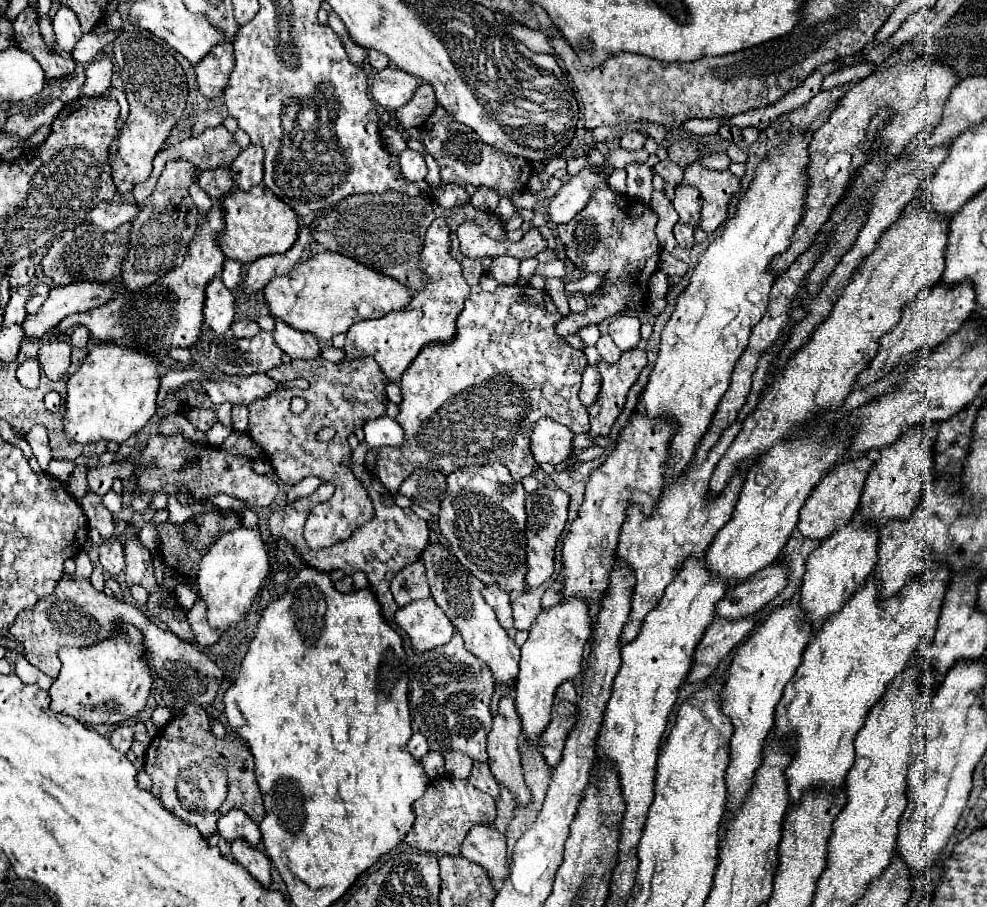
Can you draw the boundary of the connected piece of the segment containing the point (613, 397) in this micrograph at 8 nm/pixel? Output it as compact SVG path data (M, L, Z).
M630 349L622 353L620 361L606 363L598 361L598 371L602 375L602 385L596 401L588 407L590 415L590 435L608 435L616 417L620 415L628 389L638 379L640 371L646 367L646 353L640 349Z

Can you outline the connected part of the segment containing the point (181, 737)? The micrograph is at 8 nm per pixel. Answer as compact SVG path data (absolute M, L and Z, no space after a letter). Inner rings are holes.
M198 705L184 707L182 717L174 717L152 739L144 769L152 779L150 791L176 817L198 827L204 839L216 833L216 821L230 809L246 811L254 823L260 823L264 817L262 795L256 785L254 761L248 747L230 737L218 739L210 729L206 711Z

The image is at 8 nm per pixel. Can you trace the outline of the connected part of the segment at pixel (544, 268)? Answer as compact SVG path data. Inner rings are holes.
M554 259L554 261L548 261L548 263L538 263L534 273L542 275L542 277L564 277L566 269L564 269L564 263L560 259Z

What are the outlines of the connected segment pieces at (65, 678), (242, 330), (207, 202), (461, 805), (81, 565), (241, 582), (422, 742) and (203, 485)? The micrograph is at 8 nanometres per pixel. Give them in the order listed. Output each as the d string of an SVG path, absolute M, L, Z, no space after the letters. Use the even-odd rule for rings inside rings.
M118 623L118 631L96 645L90 647L62 647L58 651L62 669L48 689L50 709L56 713L70 715L80 723L94 725L116 725L130 717L136 717L150 695L152 675L146 663L142 633L138 627L128 623Z
M244 319L244 321L234 321L230 329L232 329L234 337L254 337L254 335L260 333L258 323L256 323L256 321L248 321L248 319Z
M196 181L190 185L190 197L192 197L192 201L196 203L196 207L198 207L198 211L208 211L210 207L212 207L212 199L206 195L206 193L202 193L198 187L196 187Z
M440 777L432 781L426 793L414 803L416 821L404 843L422 853L460 855L460 845L474 825L492 825L496 819L496 803L490 795L478 791L468 779Z
M82 551L82 553L78 553L76 555L76 577L84 577L84 579L88 579L90 577L90 573L92 573L92 563L90 563L90 559L88 559L88 555Z
M238 527L224 533L202 557L198 571L198 589L200 597L208 605L208 623L210 627L226 633L238 621L242 621L256 597L264 577L268 575L268 553L264 549L260 531L256 527Z
M414 733L414 735L410 737L410 741L408 741L408 751L410 751L416 759L424 757L424 755L428 753L428 743L426 743L426 737L424 737L422 733Z
M152 435L140 459L142 469L138 473L138 487L154 495L150 507L156 511L166 509L168 495L176 495L180 489L194 495L196 499L226 493L244 501L248 507L268 507L278 495L278 483L268 475L256 475L246 457L234 457L222 449L188 443L182 435Z

